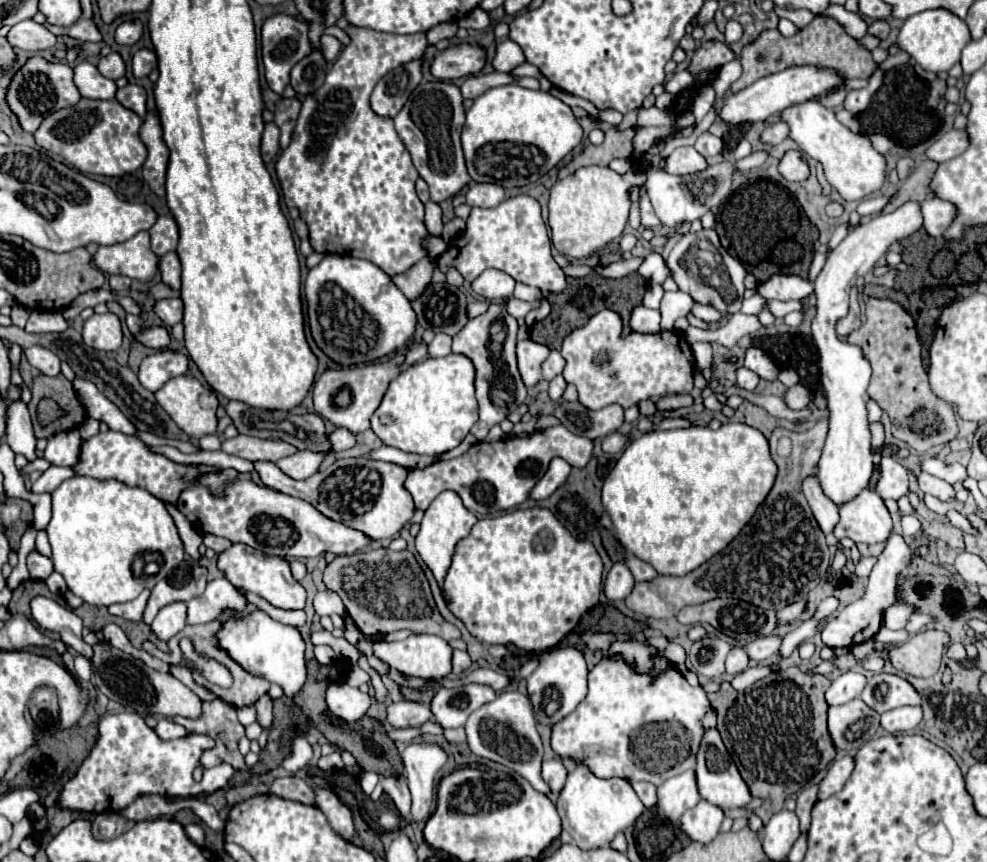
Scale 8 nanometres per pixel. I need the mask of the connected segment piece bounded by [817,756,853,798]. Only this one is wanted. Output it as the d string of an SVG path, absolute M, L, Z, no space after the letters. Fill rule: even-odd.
M839 756L837 760L833 760L833 764L829 766L829 772L825 774L825 778L819 784L819 798L829 798L835 792L839 792L843 788L843 784L847 782L849 774L853 770L853 758L851 756Z

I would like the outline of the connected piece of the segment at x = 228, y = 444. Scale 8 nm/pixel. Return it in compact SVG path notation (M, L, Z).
M235 436L231 440L223 440L221 450L227 454L235 454L239 458L247 458L247 460L269 460L269 462L277 462L285 456L291 456L297 452L295 446L289 446L287 442L277 442L277 440L261 440L261 438L253 438L253 436Z

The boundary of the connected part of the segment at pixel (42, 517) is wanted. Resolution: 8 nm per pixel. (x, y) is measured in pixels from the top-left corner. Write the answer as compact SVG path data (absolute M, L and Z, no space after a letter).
M29 492L27 500L35 508L33 528L35 530L45 530L47 524L49 524L49 520L51 520L51 496L49 494L33 494L33 492Z

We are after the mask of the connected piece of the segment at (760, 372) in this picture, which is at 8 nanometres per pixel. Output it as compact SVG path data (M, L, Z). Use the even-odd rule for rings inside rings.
M749 348L743 358L743 366L753 370L761 380L775 382L779 378L777 366L767 358L767 354L761 348Z

